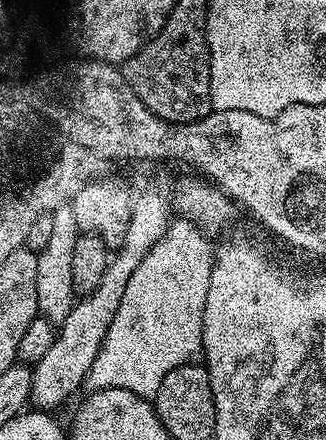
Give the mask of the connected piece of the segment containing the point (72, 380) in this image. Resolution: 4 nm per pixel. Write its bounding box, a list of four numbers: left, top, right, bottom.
[31,189,171,411]

